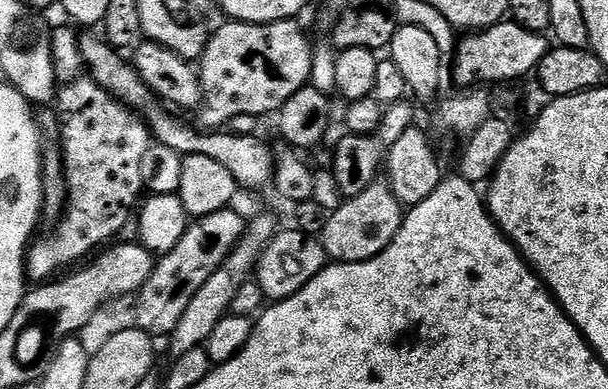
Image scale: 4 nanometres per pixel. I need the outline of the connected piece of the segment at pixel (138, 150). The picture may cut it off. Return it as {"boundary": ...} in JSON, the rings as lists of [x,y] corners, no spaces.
{"boundary":[[[80,76],[66,83],[58,91],[58,102],[57,139],[62,147],[67,206],[52,238],[36,237],[27,251],[25,269],[28,279],[35,284],[46,283],[60,272],[82,263],[86,254],[94,255],[121,232],[140,201],[137,179],[141,160],[153,145],[150,129],[90,76]]]}

